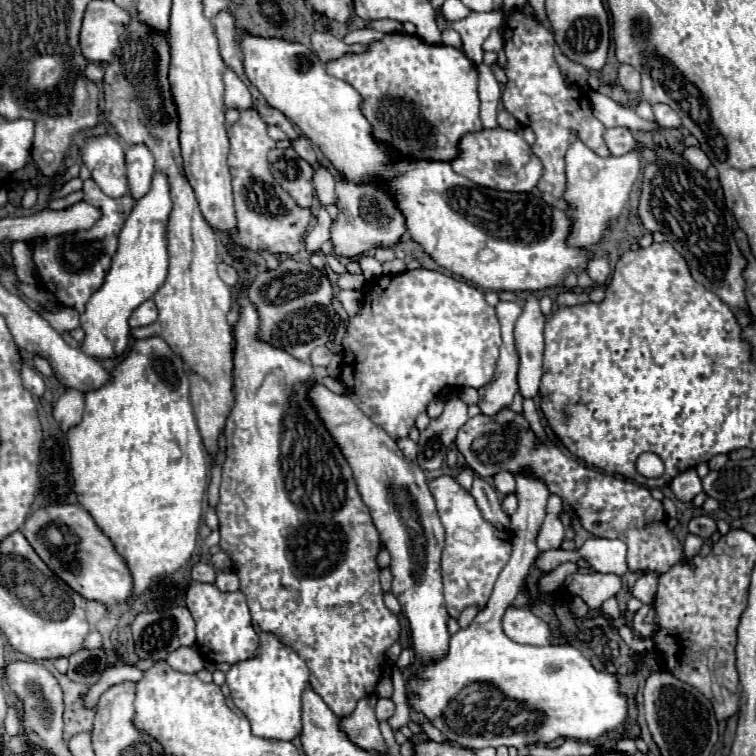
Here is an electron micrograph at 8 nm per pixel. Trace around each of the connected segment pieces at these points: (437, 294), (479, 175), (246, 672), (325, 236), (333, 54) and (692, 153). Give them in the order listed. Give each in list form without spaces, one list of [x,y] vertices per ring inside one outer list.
[[[426,268],[406,270],[394,276],[384,274],[364,286],[362,306],[358,314],[348,320],[342,340],[344,360],[340,366],[340,382],[346,394],[374,424],[384,428],[392,438],[406,438],[418,414],[426,412],[428,404],[444,388],[486,386],[496,370],[498,348],[500,324],[496,310],[484,300],[484,290]]]
[[[496,128],[482,130],[460,140],[460,156],[450,162],[456,174],[470,178],[474,184],[502,192],[530,192],[544,174],[540,158],[522,140],[518,132]]]
[[[260,630],[260,648],[256,658],[238,662],[226,672],[230,698],[252,724],[252,734],[268,740],[294,740],[302,730],[302,692],[308,684],[310,670],[306,662],[270,632]]]
[[[320,208],[318,222],[316,222],[316,226],[308,232],[308,236],[306,236],[306,240],[304,240],[306,252],[314,254],[314,252],[320,250],[320,246],[322,246],[324,242],[330,240],[330,222],[332,222],[332,220],[330,220],[328,212],[326,212],[324,208]]]
[[[314,32],[312,34],[312,50],[316,52],[316,56],[326,64],[326,62],[332,62],[336,58],[340,58],[342,54],[346,52],[362,52],[364,46],[362,44],[344,44],[342,40],[334,38],[332,34],[328,32]]]
[[[686,148],[686,150],[682,152],[682,158],[688,160],[688,164],[690,164],[692,168],[700,170],[700,172],[706,172],[706,168],[710,166],[708,156],[706,156],[700,148]]]

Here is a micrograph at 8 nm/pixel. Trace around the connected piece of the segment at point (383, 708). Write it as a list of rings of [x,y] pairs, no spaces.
[[[380,698],[378,704],[376,704],[376,718],[382,722],[382,720],[388,720],[392,714],[394,714],[394,702],[390,698]]]

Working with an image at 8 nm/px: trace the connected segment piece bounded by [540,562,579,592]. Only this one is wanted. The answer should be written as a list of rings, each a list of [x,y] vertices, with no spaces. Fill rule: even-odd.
[[[564,562],[560,564],[556,570],[552,570],[550,574],[542,576],[540,580],[540,592],[554,592],[564,584],[564,578],[578,571],[578,566],[574,562]]]

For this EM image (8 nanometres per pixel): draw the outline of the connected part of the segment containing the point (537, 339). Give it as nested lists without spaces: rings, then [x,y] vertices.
[[[530,296],[516,322],[516,350],[520,352],[518,386],[524,398],[536,398],[540,388],[542,352],[544,352],[544,314],[540,312],[538,298]]]

